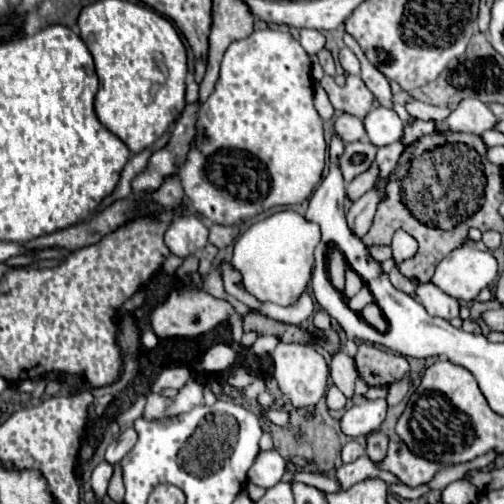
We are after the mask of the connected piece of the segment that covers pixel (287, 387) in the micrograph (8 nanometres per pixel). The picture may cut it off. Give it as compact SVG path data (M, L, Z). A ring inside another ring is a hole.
M280 342L276 346L276 350L272 352L272 360L274 360L274 378L278 380L280 390L284 392L284 396L290 398L290 402L296 408L312 406L324 396L326 378L328 378L328 366L326 366L326 360L316 352L314 346Z

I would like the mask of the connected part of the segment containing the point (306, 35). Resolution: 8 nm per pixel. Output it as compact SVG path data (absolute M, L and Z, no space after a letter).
M300 30L300 44L308 54L316 54L324 48L324 36L318 30Z

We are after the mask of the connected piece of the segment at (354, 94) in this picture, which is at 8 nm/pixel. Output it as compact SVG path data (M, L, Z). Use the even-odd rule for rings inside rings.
M324 76L320 84L326 90L332 106L338 110L344 110L352 116L364 118L368 114L368 110L372 108L374 96L366 88L366 84L360 80L360 76L348 76L344 88L340 88L334 82L334 78L330 78L330 76Z

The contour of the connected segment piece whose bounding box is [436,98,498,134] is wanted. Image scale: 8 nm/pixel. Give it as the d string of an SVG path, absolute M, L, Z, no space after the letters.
M468 98L458 104L458 108L450 114L450 118L446 122L442 122L442 124L438 122L436 128L482 134L486 130L492 130L494 122L498 122L498 118L488 110L488 106L484 102L480 102L476 98Z

